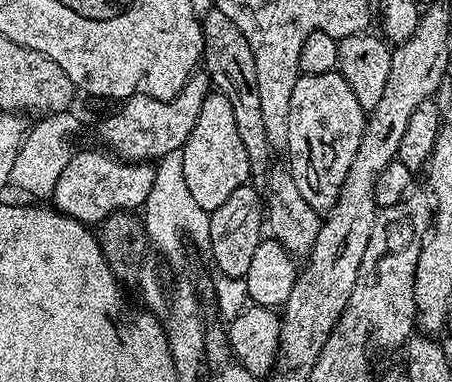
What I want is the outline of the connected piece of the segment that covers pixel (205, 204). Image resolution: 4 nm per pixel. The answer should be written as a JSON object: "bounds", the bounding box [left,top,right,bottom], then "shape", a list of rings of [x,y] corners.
{"bounds":[180,90,251,213],"shape":[[[216,90],[204,98],[196,126],[192,126],[192,134],[188,134],[186,144],[180,151],[184,158],[184,182],[188,182],[188,194],[192,194],[192,202],[196,202],[196,206],[205,212],[212,213],[224,206],[228,197],[251,179],[248,154],[240,143],[232,106],[228,98]]]}

